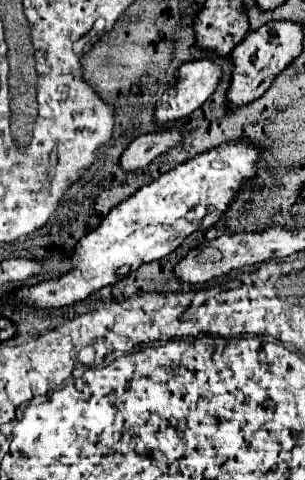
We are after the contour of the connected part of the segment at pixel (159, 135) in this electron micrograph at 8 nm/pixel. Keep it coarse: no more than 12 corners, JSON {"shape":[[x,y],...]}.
{"shape":[[173,131],[133,139],[121,153],[123,171],[143,169],[181,141]]}

